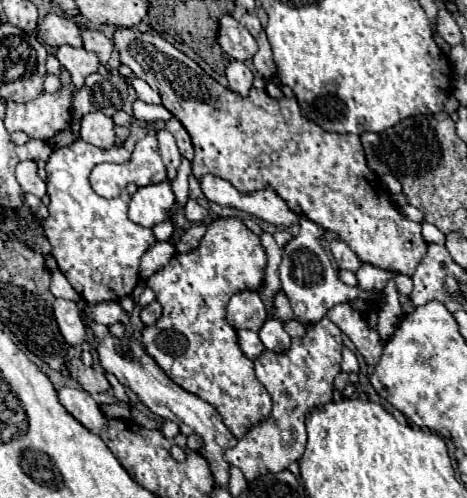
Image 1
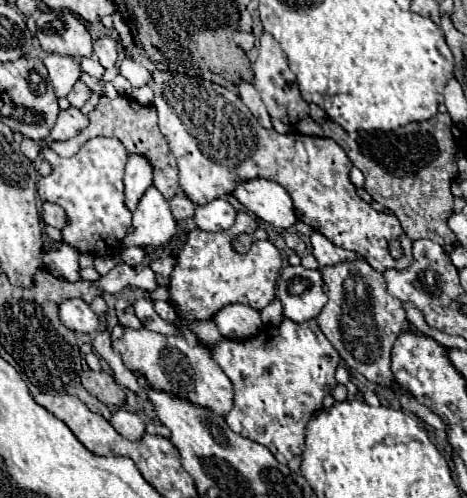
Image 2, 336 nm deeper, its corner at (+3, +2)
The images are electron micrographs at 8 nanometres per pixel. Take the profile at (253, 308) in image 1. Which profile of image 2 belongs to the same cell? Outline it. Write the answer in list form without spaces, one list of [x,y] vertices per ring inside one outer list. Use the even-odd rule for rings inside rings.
[[[239,303],[219,309],[213,315],[213,323],[217,325],[223,337],[229,337],[235,341],[245,341],[263,329],[259,311],[251,309],[249,305],[239,305]]]

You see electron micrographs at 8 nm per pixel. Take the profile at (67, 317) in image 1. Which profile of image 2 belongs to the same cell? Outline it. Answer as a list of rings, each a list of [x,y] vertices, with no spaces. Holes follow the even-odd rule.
[[[67,299],[59,307],[59,317],[65,327],[79,333],[93,333],[101,327],[99,315],[83,299]]]

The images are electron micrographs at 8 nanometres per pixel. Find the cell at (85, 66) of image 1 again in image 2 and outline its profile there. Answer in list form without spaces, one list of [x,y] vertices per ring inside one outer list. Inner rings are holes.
[[[49,53],[49,55],[43,57],[43,63],[47,67],[49,81],[51,81],[53,89],[55,89],[55,95],[65,97],[69,93],[69,89],[73,87],[73,83],[81,75],[81,69],[79,69],[77,61],[73,57],[67,57],[67,55]]]

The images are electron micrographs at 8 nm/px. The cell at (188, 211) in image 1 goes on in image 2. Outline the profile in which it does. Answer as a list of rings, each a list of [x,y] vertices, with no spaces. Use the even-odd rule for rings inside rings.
[[[215,199],[195,209],[195,223],[203,231],[225,231],[235,223],[237,211],[227,199]]]

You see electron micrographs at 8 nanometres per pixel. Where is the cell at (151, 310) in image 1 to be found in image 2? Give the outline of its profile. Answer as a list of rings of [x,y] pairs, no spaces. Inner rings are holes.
[[[155,301],[155,311],[165,319],[165,321],[177,321],[177,311],[171,303],[167,301]]]

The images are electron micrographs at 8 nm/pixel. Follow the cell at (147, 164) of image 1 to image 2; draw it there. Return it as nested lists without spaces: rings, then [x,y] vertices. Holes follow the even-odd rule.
[[[129,155],[125,165],[125,203],[129,211],[135,211],[143,193],[153,185],[153,167],[141,155]]]

